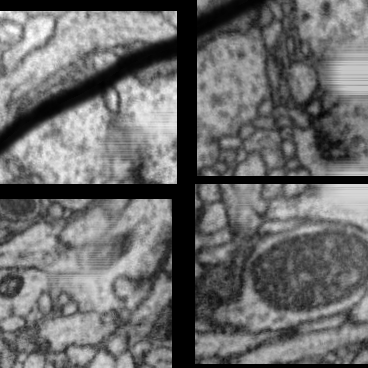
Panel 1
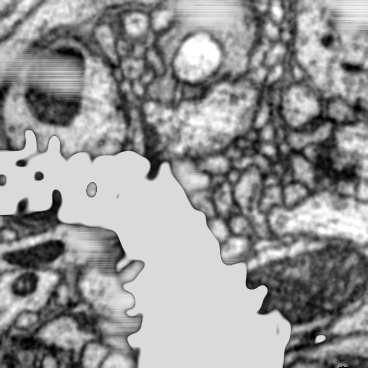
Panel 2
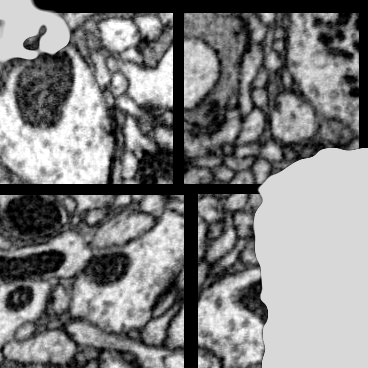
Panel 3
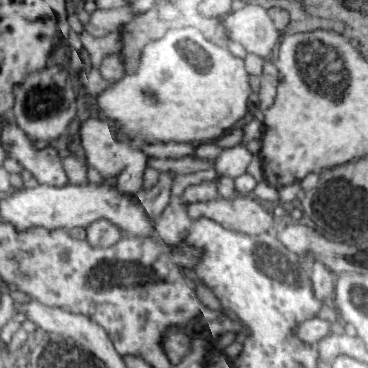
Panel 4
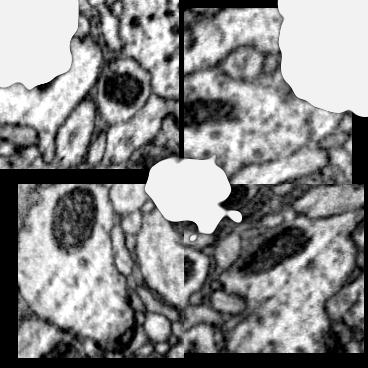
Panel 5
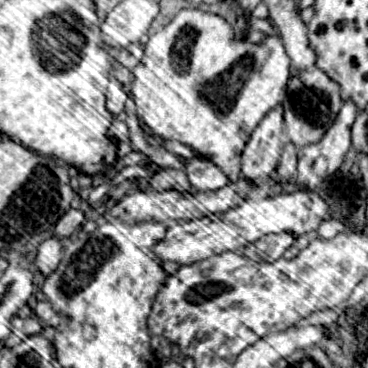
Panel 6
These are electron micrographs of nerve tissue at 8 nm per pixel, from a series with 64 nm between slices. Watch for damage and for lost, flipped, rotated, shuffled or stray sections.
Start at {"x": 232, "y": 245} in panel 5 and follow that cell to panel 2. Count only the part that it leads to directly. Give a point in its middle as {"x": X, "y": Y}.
{"x": 62, "y": 296}

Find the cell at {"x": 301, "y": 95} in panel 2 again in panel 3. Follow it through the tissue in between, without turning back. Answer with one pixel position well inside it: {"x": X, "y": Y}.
{"x": 294, "y": 121}

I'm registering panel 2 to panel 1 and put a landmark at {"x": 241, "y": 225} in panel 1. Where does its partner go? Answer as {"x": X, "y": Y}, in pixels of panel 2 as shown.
{"x": 238, "y": 243}

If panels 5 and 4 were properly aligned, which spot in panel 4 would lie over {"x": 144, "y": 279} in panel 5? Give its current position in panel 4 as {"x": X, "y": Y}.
{"x": 248, "y": 116}

